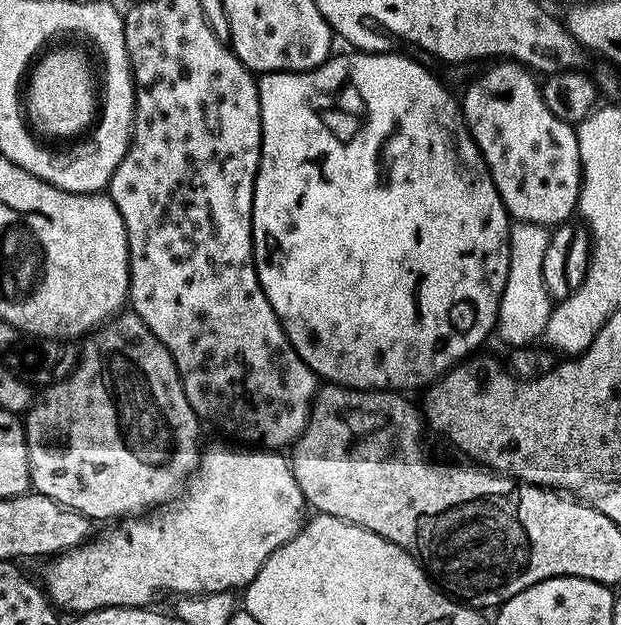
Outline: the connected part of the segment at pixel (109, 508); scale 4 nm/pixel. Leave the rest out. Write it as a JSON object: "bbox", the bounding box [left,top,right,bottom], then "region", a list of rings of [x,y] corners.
{"bbox":[25,313,201,521],"region":[[[120,313],[114,319],[103,324],[102,327],[90,332],[86,336],[83,351],[78,356],[75,372],[60,383],[51,383],[43,396],[32,402],[25,415],[25,430],[27,433],[27,448],[29,449],[29,477],[31,486],[36,492],[69,509],[77,509],[92,521],[111,519],[107,521],[122,521],[128,517],[139,517],[152,509],[158,509],[174,500],[186,488],[190,478],[199,467],[201,446],[199,447],[199,427],[201,420],[195,410],[189,405],[185,397],[185,389],[179,380],[179,370],[175,367],[173,357],[157,341],[157,337],[141,321],[141,317],[134,313]]]}

